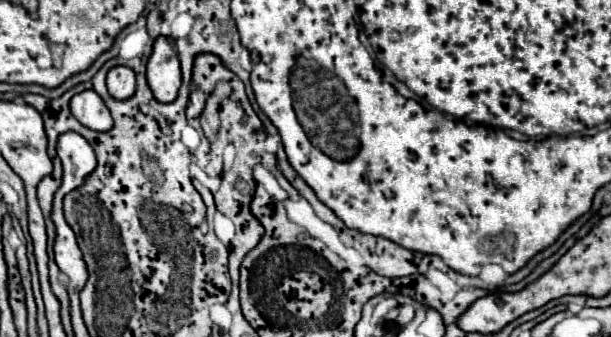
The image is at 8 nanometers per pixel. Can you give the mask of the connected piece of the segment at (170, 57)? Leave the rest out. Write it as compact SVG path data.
M164 36L156 38L152 56L148 60L148 70L146 70L148 86L158 102L174 102L178 96L178 88L182 84L182 74L180 74L180 62L176 58L176 52L172 48L172 42Z

